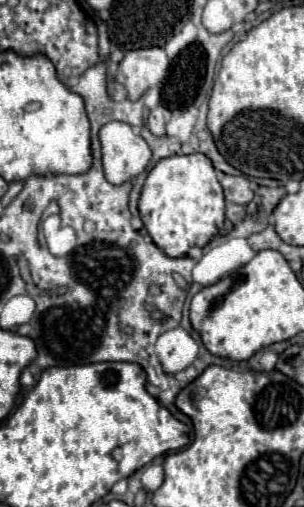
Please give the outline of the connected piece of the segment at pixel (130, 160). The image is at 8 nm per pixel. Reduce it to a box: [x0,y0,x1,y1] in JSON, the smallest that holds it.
[100,122,152,184]

